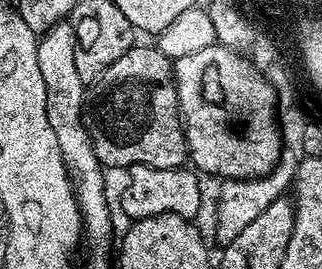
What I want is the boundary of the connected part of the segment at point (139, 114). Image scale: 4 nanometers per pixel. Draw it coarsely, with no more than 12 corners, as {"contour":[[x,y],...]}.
{"contour":[[136,43],[90,85],[104,169],[188,163],[171,57]]}

